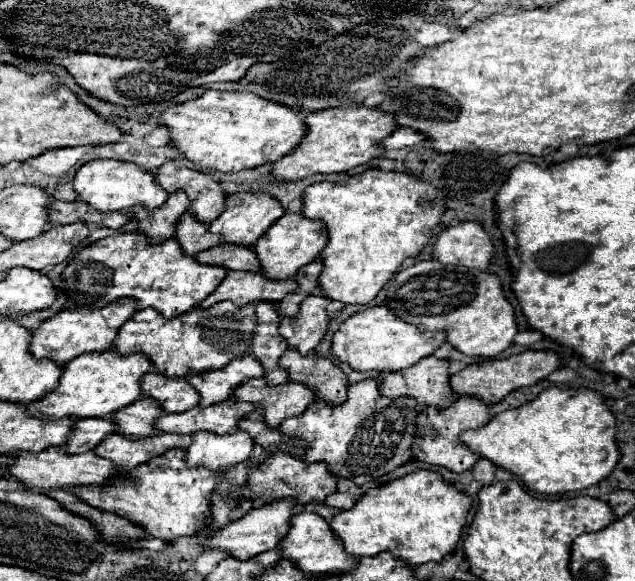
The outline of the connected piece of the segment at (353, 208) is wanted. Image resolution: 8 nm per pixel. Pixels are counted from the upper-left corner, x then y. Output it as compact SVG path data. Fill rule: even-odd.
M370 168L362 174L344 176L338 182L318 182L304 190L304 208L306 218L320 218L328 226L328 244L322 252L324 272L320 274L320 286L326 296L346 304L368 304L384 288L384 284L396 276L406 258L416 258L432 236L432 230L442 222L446 212L444 192L432 186L418 176L404 172L382 172L380 168Z

